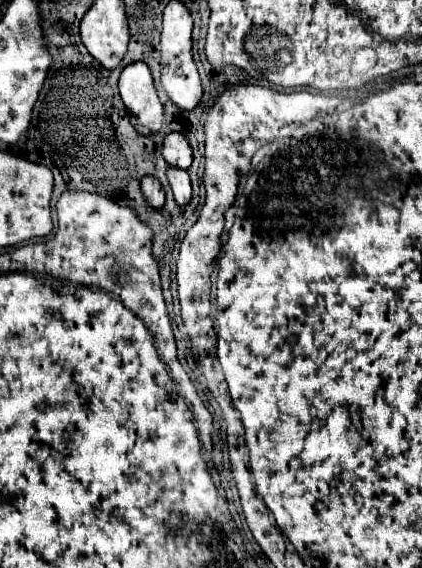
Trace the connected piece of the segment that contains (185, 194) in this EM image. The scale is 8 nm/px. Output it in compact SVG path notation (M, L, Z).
M169 168L169 170L167 170L167 178L169 178L169 184L171 184L171 190L173 190L173 194L175 194L177 204L179 204L179 206L189 204L189 200L191 200L191 182L189 182L187 170Z

